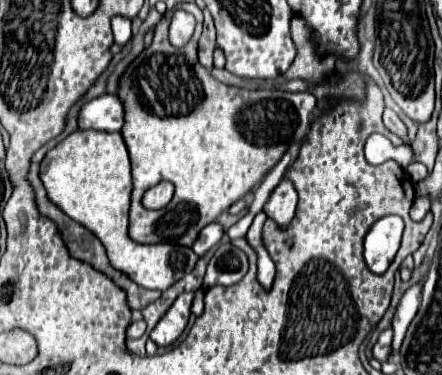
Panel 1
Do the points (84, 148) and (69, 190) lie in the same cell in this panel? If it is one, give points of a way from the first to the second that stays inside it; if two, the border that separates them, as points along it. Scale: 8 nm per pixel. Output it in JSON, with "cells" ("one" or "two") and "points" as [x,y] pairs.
{"cells":"one","points":[[79,164],[76,183]]}

